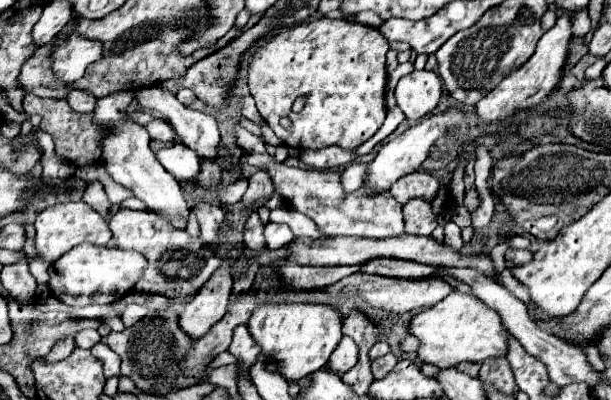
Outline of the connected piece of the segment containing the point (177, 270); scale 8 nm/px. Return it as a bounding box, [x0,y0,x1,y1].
[108,208,222,298]

